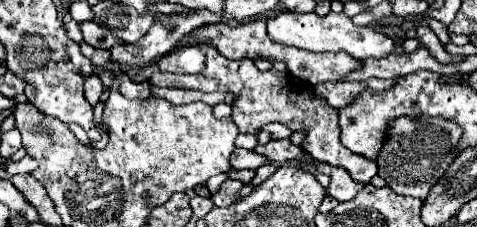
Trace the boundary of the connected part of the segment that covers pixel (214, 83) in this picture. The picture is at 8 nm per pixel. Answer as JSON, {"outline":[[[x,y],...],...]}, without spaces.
{"outline":[[[206,45],[206,67],[196,75],[174,75],[174,73],[160,73],[156,71],[150,79],[152,85],[158,87],[178,87],[178,89],[196,89],[204,93],[234,93],[232,101],[232,121],[236,123],[240,133],[258,133],[260,127],[268,123],[282,123],[288,125],[292,131],[306,131],[302,141],[302,149],[310,153],[316,161],[324,161],[334,167],[344,167],[354,181],[370,183],[376,175],[378,167],[374,161],[366,159],[364,155],[354,155],[350,149],[342,147],[340,143],[340,125],[338,125],[338,109],[330,107],[324,99],[314,97],[314,89],[298,79],[294,79],[288,71],[258,71],[254,61],[240,59],[232,61],[226,59],[216,51],[216,47]]]}

